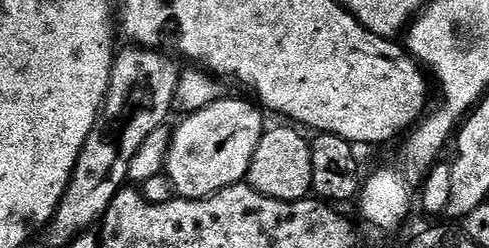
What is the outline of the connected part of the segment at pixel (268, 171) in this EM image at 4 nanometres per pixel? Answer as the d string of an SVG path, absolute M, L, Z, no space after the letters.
M277 123L274 127L266 128L265 134L259 139L259 147L255 147L255 155L251 159L251 167L247 184L276 201L304 201L310 196L313 184L311 183L311 141L300 128L289 123Z

